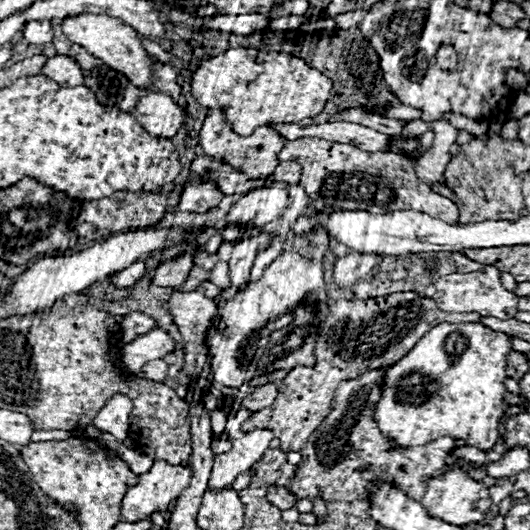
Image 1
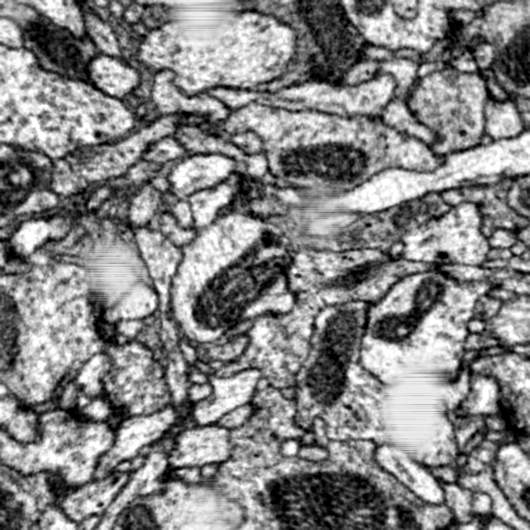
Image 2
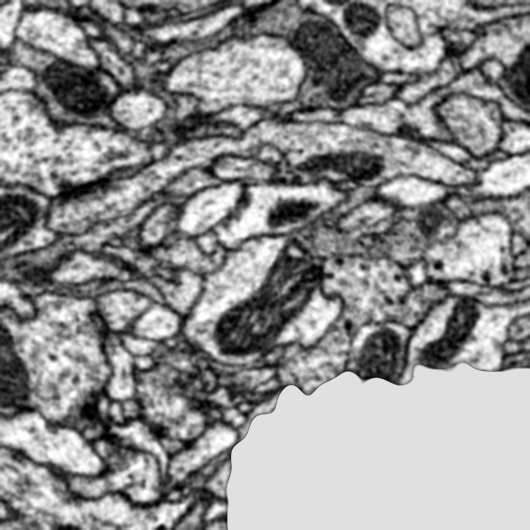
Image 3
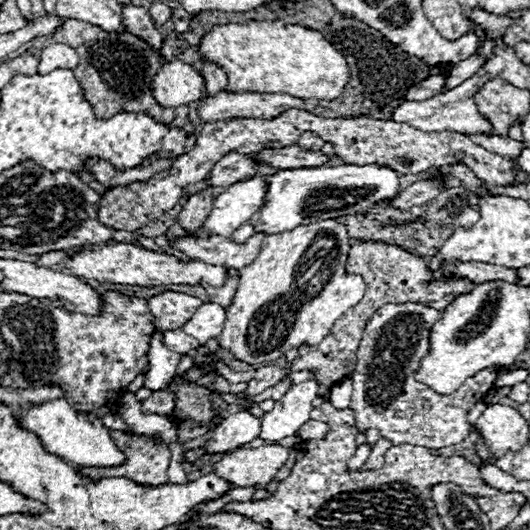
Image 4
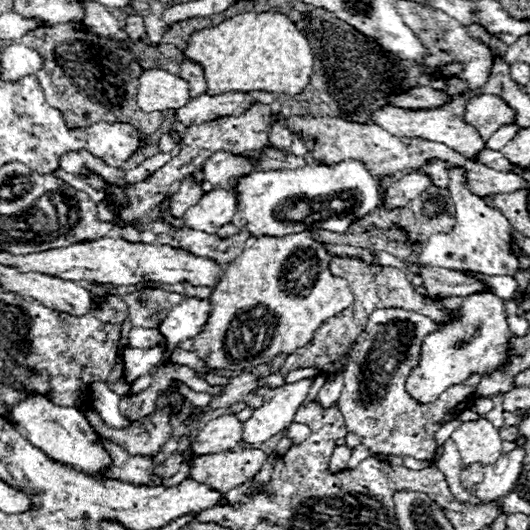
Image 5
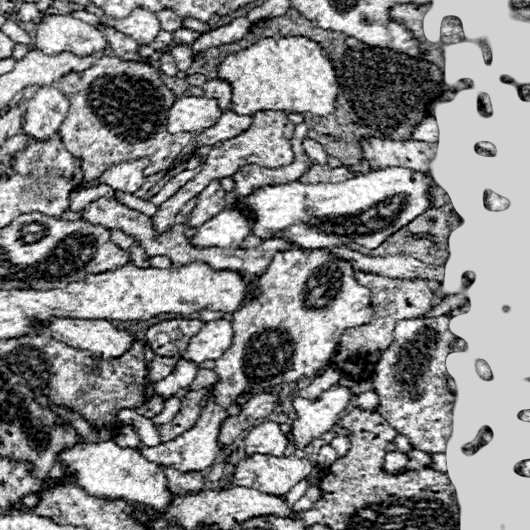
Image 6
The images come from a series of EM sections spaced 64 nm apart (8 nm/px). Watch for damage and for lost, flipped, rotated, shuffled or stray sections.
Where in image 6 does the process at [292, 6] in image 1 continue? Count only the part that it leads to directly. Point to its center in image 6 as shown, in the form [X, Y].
[275, 6]

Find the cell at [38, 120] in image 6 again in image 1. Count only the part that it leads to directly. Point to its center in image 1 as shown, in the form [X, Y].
[63, 69]

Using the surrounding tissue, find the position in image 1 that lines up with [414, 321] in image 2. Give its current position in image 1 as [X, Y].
[443, 379]

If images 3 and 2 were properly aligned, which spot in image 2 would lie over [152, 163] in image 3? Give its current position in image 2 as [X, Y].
[137, 129]

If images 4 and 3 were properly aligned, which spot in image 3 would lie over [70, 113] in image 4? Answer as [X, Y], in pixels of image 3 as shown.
[25, 130]

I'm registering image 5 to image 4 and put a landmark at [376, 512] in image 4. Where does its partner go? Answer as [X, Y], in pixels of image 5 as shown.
[346, 522]

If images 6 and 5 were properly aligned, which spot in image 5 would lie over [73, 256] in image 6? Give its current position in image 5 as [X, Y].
[58, 216]

